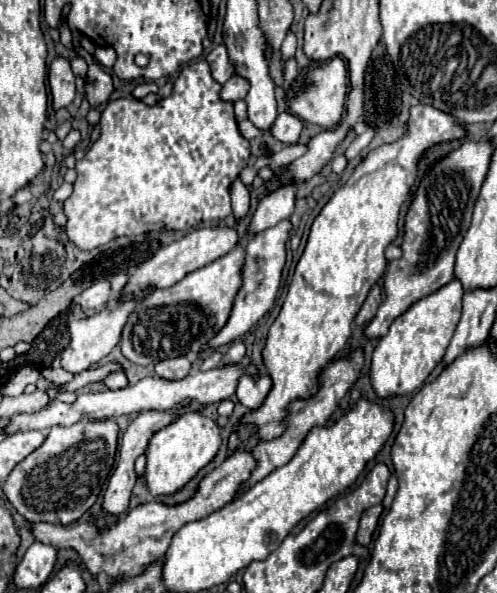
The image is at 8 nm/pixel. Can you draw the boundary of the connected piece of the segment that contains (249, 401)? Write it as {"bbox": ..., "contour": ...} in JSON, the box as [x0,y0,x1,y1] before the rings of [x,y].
{"bbox":[236,375,272,409],"contour":[[[260,375],[260,381],[252,381],[252,377],[244,377],[244,381],[240,381],[236,389],[236,397],[244,407],[258,409],[264,403],[270,389],[272,389],[272,379],[268,375]]]}

